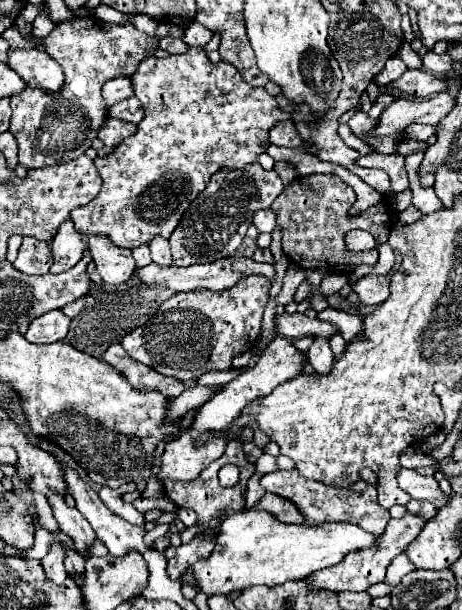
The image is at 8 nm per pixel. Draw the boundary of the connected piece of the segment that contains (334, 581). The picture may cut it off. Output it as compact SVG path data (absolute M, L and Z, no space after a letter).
M407 512L403 518L391 518L383 536L377 538L375 546L365 548L365 550L357 550L357 552L349 552L349 556L345 556L341 560L341 564L329 566L321 572L313 572L311 578L309 578L311 588L313 590L331 590L331 592L343 592L343 590L361 592L361 590L371 588L377 582L383 582L385 568L389 566L389 562L409 546L409 542L421 532L423 526L425 526L425 518L421 518L417 514L411 514L411 512Z

